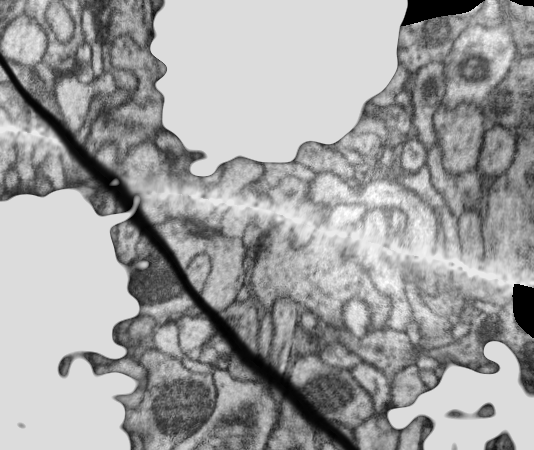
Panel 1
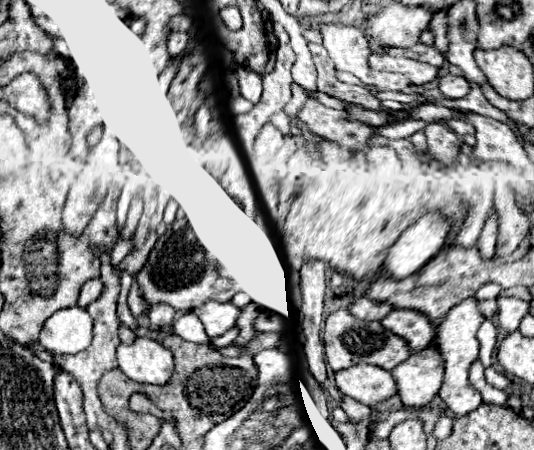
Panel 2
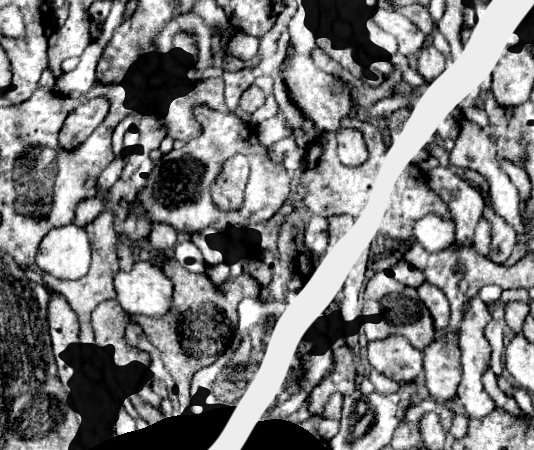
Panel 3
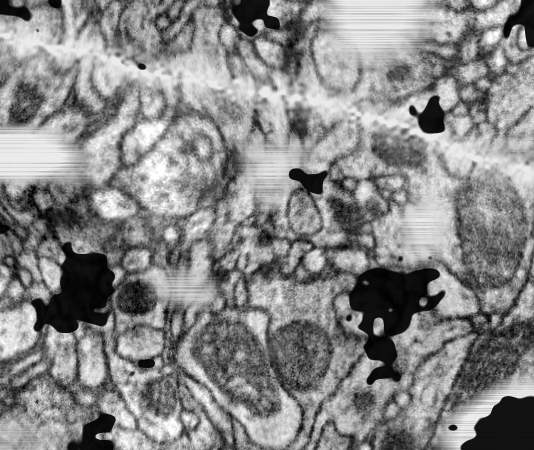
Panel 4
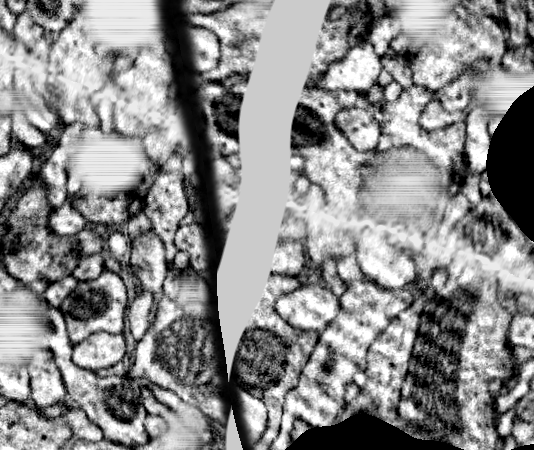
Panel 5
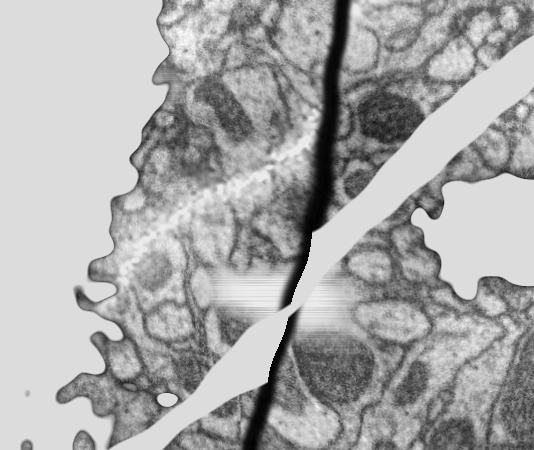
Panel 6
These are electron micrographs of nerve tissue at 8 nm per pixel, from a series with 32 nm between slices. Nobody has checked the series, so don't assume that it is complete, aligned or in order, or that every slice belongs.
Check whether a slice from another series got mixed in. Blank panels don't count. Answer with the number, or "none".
none

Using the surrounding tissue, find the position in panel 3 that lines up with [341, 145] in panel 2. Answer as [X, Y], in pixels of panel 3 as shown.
[316, 118]

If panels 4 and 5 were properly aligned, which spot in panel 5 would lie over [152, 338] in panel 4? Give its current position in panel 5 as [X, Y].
[112, 344]

